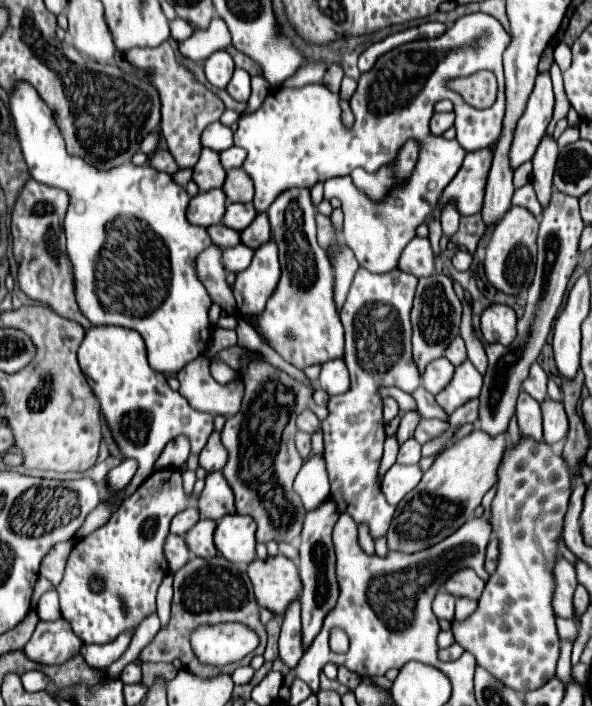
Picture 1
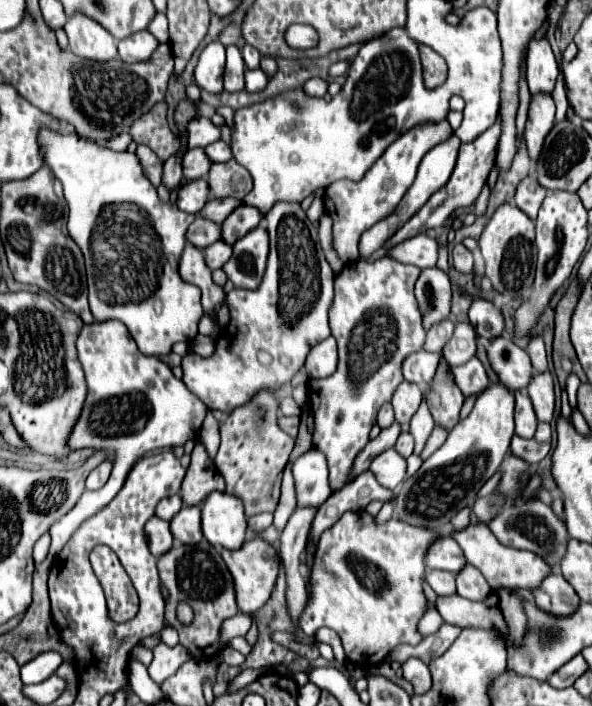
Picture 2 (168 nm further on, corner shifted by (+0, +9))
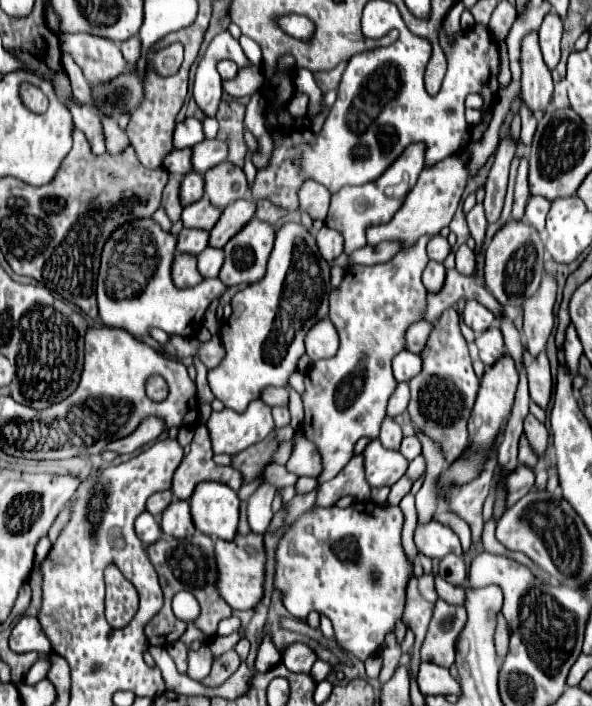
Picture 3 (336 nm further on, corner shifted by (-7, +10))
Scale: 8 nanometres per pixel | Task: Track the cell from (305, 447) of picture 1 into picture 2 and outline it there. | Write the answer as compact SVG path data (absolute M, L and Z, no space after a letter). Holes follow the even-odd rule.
M279 415L279 417L277 417L277 423L279 423L279 427L281 427L285 433L289 433L291 437L297 437L297 433L299 433L299 417Z

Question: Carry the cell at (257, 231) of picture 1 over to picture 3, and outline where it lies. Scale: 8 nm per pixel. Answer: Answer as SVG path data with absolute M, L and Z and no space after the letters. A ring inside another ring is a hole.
M244 198L228 204L222 210L222 216L216 222L216 226L210 230L210 246L224 248L226 242L234 238L234 234L238 234L238 230L242 230L242 226L246 226L246 222L250 222L254 214L256 214L256 204L252 200Z

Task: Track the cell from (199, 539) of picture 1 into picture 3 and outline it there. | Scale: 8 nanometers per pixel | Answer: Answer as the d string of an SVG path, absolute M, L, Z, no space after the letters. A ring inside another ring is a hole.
M176 500L172 502L164 514L162 514L162 532L172 536L172 538L188 538L192 536L194 530L194 522L190 518L190 504L184 500Z

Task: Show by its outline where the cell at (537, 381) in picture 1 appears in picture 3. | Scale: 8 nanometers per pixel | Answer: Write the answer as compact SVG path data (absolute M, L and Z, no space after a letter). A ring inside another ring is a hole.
M492 326L482 336L478 336L476 338L476 346L480 350L480 360L484 362L486 368L494 366L494 362L498 362L498 358L506 356L504 336L502 336L498 326Z

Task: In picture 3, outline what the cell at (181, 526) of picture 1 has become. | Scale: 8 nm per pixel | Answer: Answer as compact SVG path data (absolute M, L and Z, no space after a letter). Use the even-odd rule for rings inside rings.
M166 490L166 492L158 492L158 494L154 494L152 498L148 498L148 502L146 502L146 510L148 510L150 514L154 514L156 520L160 520L162 510L166 510L166 506L170 506L172 500L174 500L174 494L172 494L170 490Z

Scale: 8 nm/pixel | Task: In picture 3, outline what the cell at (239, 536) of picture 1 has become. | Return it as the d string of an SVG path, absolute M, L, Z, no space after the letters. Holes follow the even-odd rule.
M202 482L196 486L192 498L194 526L210 538L230 540L238 534L240 498L234 490L218 482Z

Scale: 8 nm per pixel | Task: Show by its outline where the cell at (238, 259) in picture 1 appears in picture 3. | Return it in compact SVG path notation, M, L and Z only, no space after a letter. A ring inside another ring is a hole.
M208 246L204 252L198 254L198 270L204 278L218 278L222 262L224 262L224 250L222 248L214 250L212 246Z

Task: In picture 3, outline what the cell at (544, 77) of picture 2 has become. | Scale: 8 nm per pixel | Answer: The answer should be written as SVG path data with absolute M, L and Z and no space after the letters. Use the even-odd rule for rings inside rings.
M546 14L540 30L538 30L538 38L540 38L540 50L544 56L544 62L550 70L554 70L560 62L560 40L562 40L562 20L558 18L558 14Z

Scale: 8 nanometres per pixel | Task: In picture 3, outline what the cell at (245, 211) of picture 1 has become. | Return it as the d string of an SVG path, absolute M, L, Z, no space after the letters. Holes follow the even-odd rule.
M204 196L202 200L184 208L182 222L186 228L212 230L214 222L218 222L218 214L222 214L222 212L216 206L210 206L210 202L206 202L206 196Z

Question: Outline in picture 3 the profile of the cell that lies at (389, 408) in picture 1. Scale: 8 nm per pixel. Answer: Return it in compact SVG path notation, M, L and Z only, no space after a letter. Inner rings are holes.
M390 416L384 418L382 422L382 428L380 428L380 436L378 440L386 446L386 448L392 448L392 450L398 450L400 446L400 440L402 440L402 428L398 426L398 422Z

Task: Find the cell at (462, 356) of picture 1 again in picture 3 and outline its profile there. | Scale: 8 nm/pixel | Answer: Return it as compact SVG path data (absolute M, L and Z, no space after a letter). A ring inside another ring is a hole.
M416 322L414 326L408 328L406 332L406 346L410 352L414 354L422 354L424 346L426 346L426 338L430 338L430 330L434 330L434 324L432 322Z

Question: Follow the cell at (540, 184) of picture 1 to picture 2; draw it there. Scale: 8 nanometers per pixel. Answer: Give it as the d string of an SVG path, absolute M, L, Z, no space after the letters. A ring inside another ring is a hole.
M537 93L531 95L529 101L529 115L525 125L525 141L531 161L539 159L539 151L543 147L543 139L547 131L551 129L551 123L555 123L555 103L549 93Z

